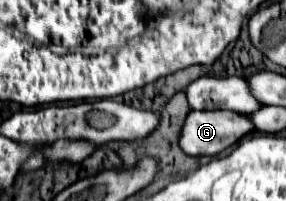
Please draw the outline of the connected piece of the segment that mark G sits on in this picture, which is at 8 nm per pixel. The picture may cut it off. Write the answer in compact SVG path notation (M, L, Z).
M192 110L180 134L180 148L190 156L216 156L252 130L252 120L246 114Z

